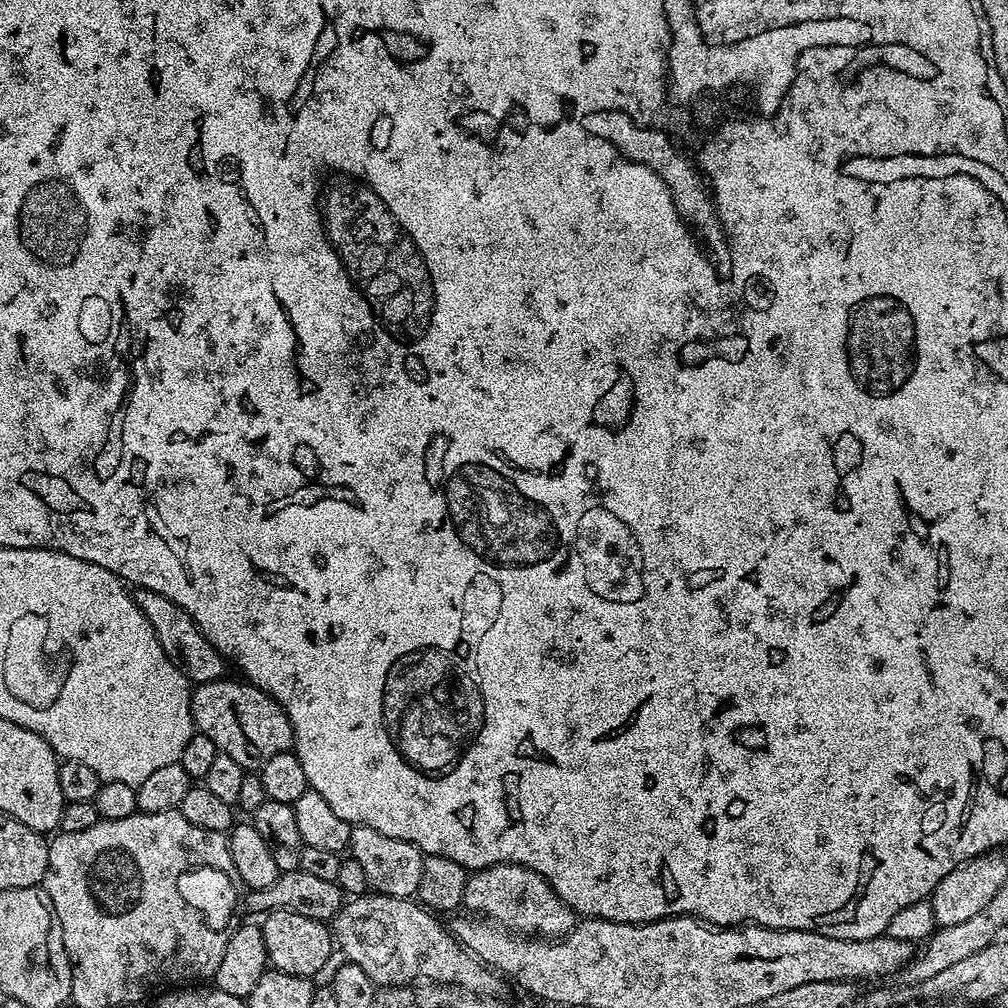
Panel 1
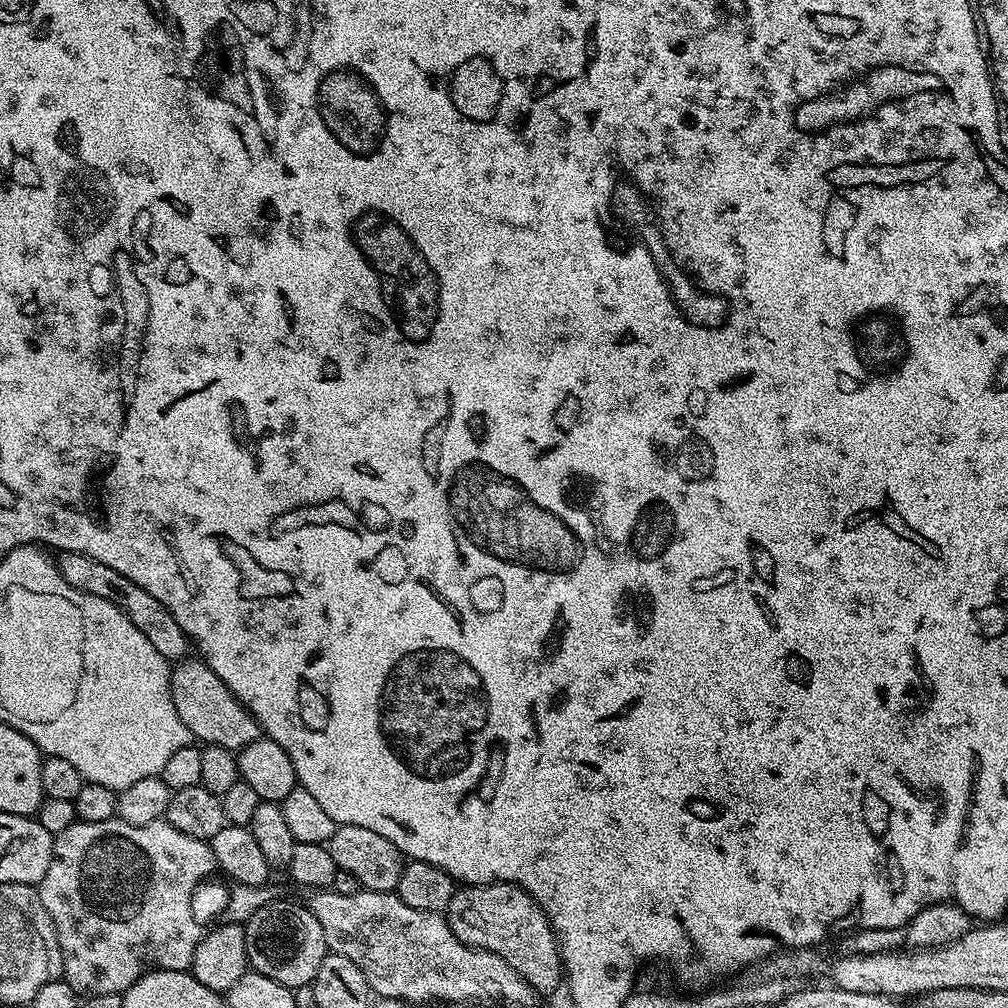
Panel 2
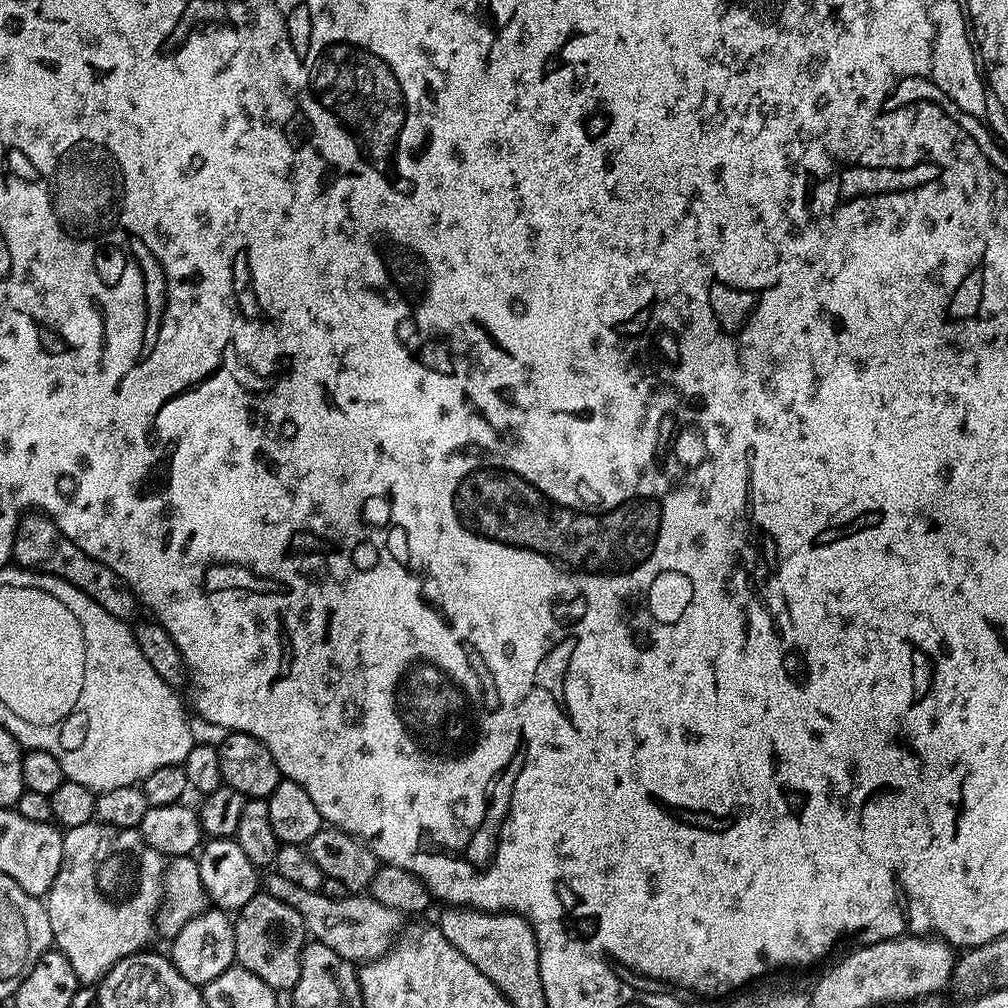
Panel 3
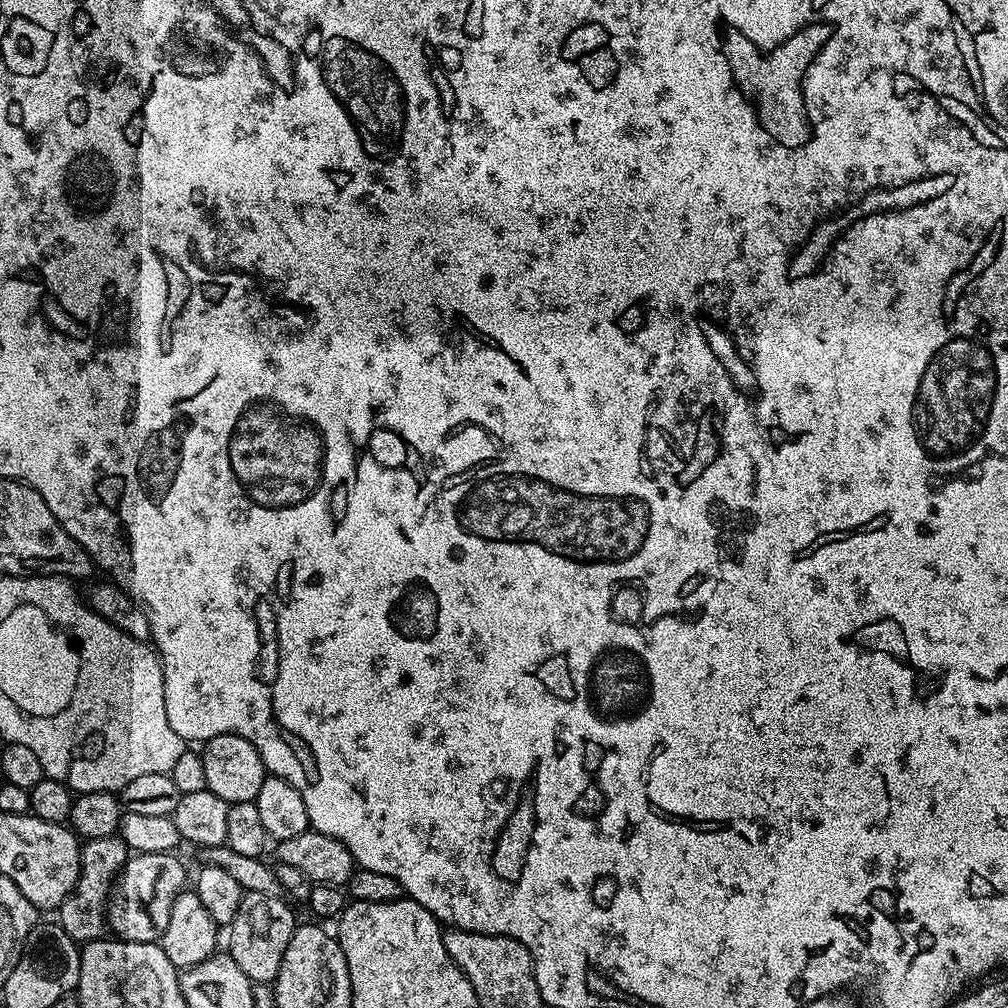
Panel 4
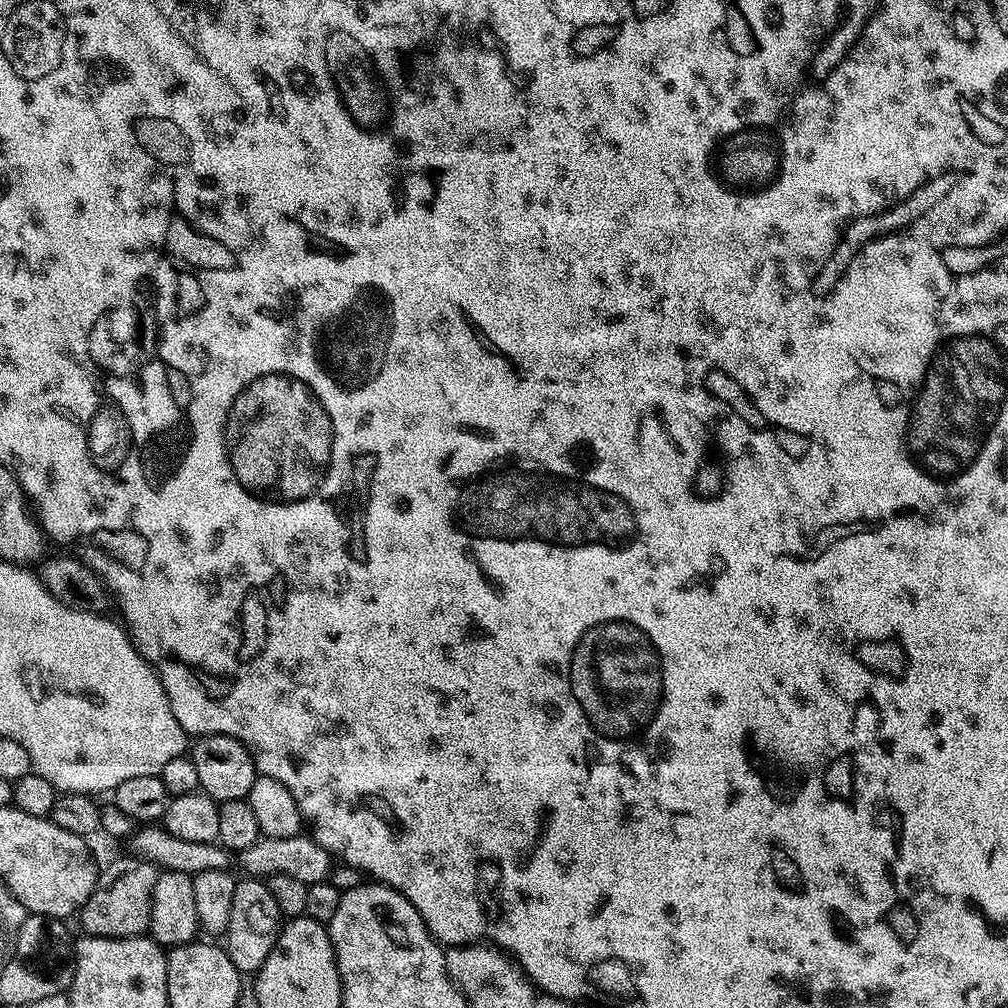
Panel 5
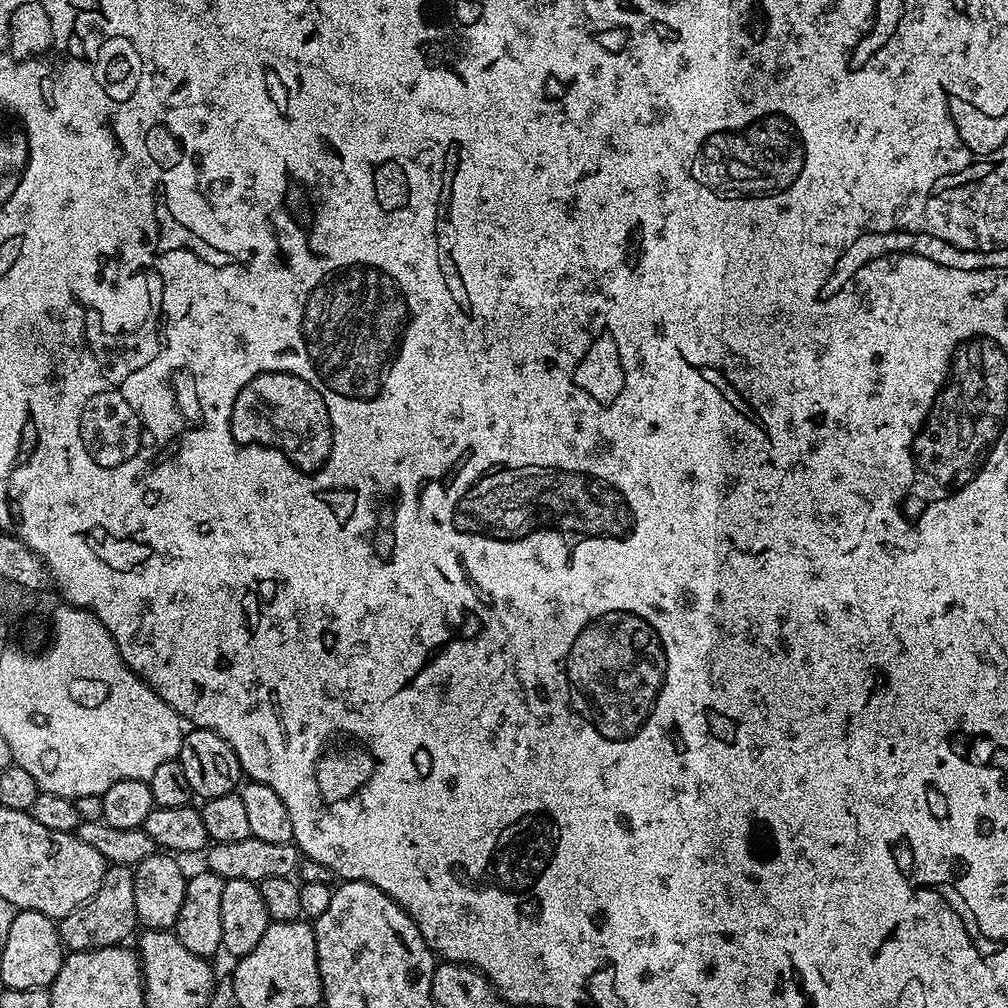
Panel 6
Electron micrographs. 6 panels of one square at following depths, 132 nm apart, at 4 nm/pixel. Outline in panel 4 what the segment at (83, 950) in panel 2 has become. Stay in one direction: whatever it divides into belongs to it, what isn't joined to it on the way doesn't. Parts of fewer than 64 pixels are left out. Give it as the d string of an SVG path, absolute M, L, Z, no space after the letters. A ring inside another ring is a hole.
M119 835L110 838L98 838L87 841L80 849L80 873L74 890L61 902L58 909L58 923L70 938L77 942L99 940L106 932L108 898L112 895L112 886L130 855Z

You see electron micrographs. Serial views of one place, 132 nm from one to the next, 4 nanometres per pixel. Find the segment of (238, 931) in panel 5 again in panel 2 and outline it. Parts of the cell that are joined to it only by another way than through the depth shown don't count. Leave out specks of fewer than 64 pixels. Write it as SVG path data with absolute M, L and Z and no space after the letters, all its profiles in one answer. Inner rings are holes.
M282 903L264 905L249 916L244 924L246 954L251 971L266 974L266 978L274 978L274 982L295 990L311 984L318 974L318 966L322 966L324 957L329 955L330 951L321 923L310 908Z

